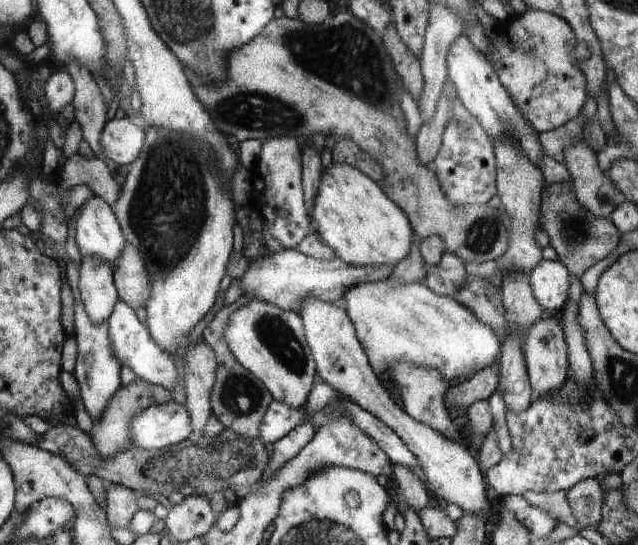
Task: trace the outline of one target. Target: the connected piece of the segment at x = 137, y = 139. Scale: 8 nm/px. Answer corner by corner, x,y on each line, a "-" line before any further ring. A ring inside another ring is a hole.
128,117
109,120
101,135
99,145
104,154
119,166
130,166
142,151
146,134

